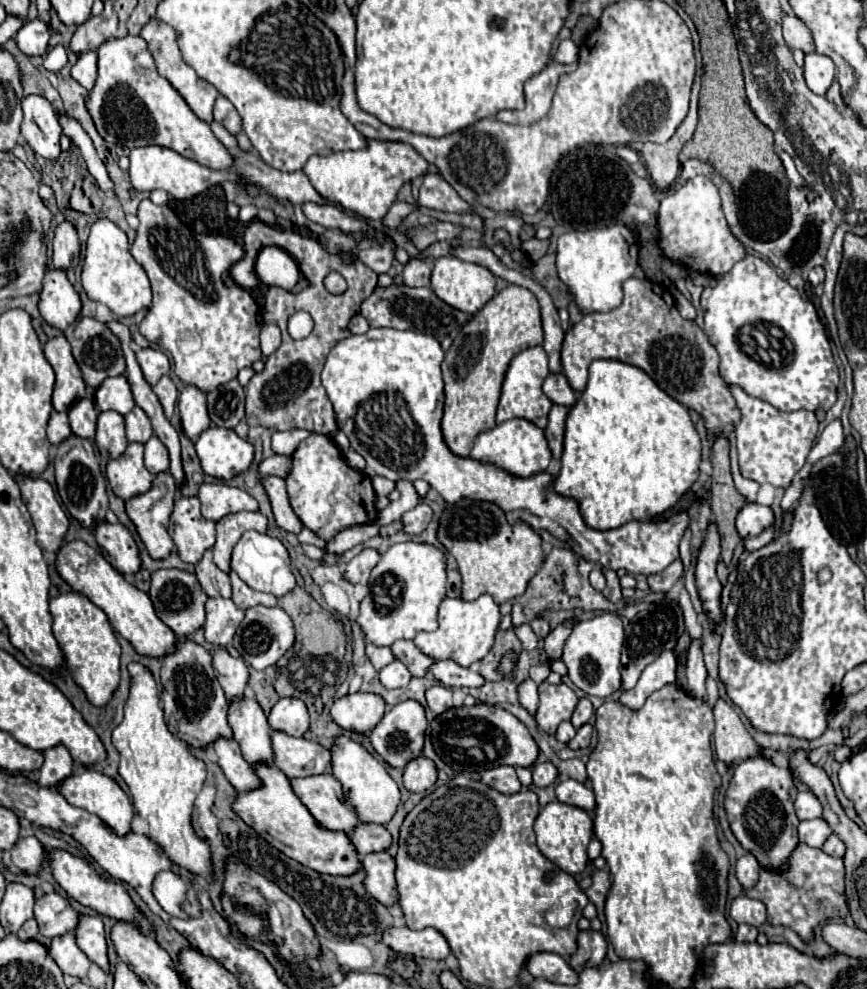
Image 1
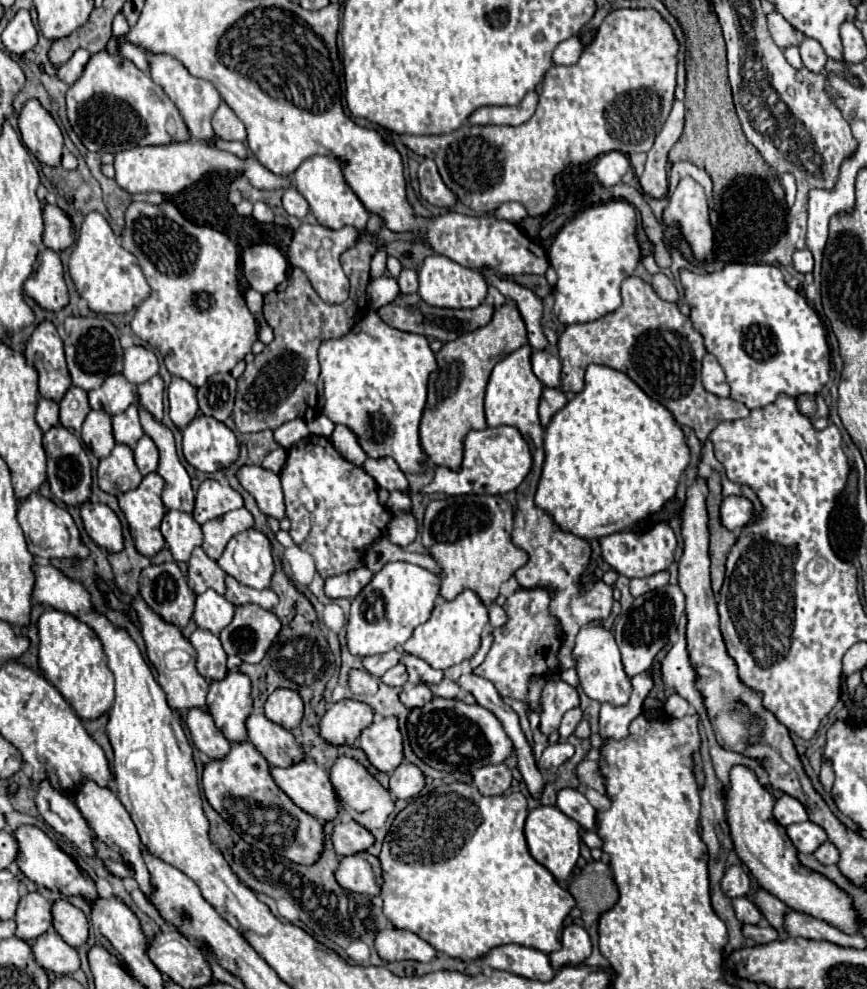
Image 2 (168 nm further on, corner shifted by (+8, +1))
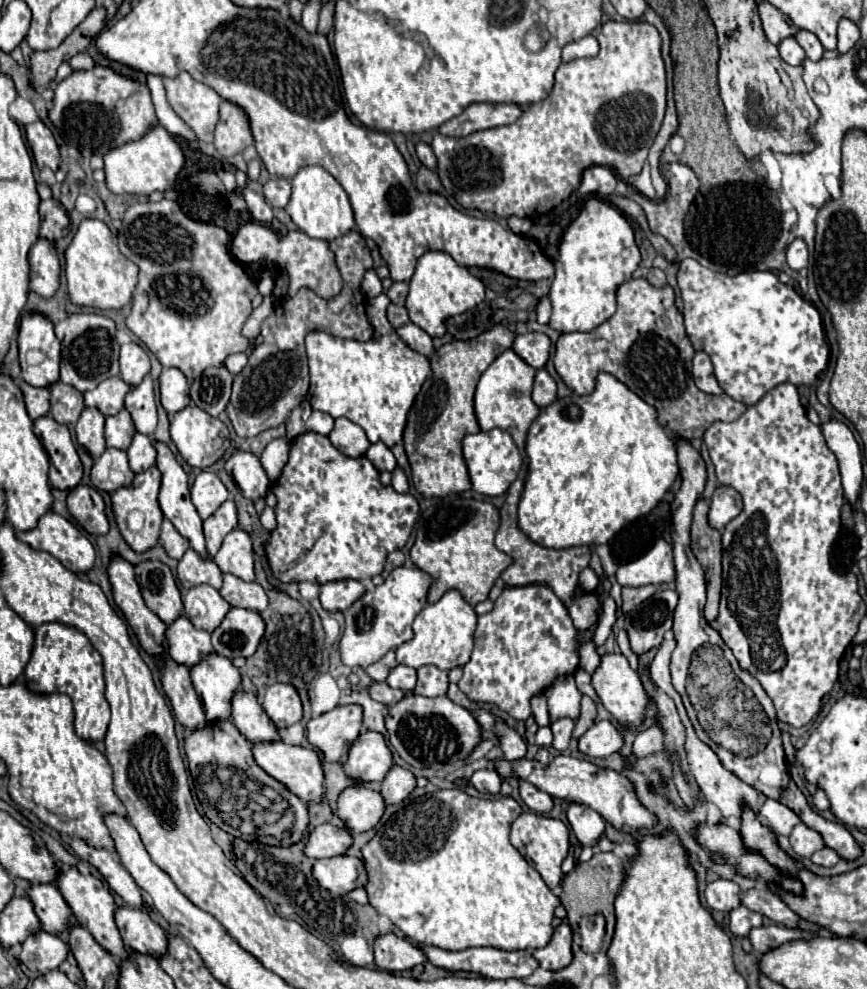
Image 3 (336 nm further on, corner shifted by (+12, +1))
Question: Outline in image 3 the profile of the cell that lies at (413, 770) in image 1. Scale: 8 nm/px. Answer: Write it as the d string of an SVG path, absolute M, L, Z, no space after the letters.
M392 766L380 784L380 794L384 796L386 804L398 804L402 802L412 790L416 788L416 776L402 768L402 766Z

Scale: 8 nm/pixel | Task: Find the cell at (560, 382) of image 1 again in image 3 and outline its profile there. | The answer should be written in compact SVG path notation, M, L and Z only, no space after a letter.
M526 332L518 334L514 340L512 350L532 368L540 370L546 366L550 358L550 338L540 332Z

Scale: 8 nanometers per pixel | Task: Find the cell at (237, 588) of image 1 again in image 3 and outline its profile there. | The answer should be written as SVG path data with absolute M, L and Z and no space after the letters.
M224 574L224 586L220 588L220 596L230 606L250 608L256 612L264 612L268 606L268 596L258 582L244 582L232 574Z

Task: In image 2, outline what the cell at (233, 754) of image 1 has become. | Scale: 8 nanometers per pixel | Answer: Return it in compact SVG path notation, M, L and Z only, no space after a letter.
M190 708L184 716L184 724L190 730L192 742L198 750L206 752L208 758L222 758L230 750L230 742L222 736L222 732L214 726L210 712L202 708Z

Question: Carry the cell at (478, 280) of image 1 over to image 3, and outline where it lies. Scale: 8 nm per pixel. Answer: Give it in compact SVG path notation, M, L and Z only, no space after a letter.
M426 252L418 264L416 272L410 278L410 292L406 300L406 308L410 314L410 320L426 330L430 336L444 336L446 316L462 314L474 306L478 306L484 300L484 284L468 272L468 268L462 268L454 264L454 260L446 252Z

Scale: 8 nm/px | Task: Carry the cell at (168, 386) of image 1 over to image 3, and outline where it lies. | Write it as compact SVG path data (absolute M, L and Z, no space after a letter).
M150 376L142 380L142 384L130 388L126 394L126 410L132 414L136 430L152 436L156 430L158 414L156 414L156 398L154 398L154 382Z

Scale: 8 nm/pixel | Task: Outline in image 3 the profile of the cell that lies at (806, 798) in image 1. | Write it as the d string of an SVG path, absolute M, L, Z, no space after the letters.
M766 800L764 806L760 808L760 816L766 818L768 826L776 834L784 834L784 836L788 836L792 832L792 828L796 824L800 824L800 818L796 816L796 812L790 810L788 806L780 804L778 800Z

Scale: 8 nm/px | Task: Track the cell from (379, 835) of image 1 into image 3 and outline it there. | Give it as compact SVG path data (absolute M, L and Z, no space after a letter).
M320 824L310 832L304 852L310 858L334 858L346 854L350 846L352 836L348 830L334 824Z

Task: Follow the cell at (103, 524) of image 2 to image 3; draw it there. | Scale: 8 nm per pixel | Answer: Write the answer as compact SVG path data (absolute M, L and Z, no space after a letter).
M76 486L68 494L68 512L88 534L108 534L110 524L106 516L106 504L96 488Z

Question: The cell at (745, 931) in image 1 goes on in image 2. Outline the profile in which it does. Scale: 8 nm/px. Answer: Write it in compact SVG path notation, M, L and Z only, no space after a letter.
M744 926L744 936L746 938L752 938L756 944L768 944L768 942L772 942L772 940L778 940L778 932L772 928L772 926L768 926L768 928L760 928L760 926Z

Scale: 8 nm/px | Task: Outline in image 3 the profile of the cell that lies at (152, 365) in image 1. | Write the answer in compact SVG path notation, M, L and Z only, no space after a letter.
M134 342L120 346L120 378L136 386L142 382L142 378L150 372L150 356L146 350Z

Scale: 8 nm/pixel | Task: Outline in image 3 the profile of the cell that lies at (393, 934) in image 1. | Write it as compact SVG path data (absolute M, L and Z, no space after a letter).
M390 932L390 934L376 936L374 958L382 970L402 972L402 970L410 970L410 968L422 964L426 960L426 954L408 936Z

